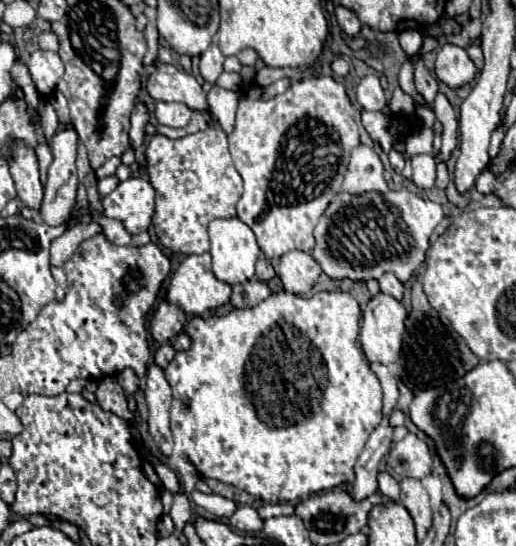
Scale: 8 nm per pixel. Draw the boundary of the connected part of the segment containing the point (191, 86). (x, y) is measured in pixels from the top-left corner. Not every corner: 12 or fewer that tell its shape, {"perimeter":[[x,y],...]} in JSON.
{"perimeter":[[155,64],[147,92],[155,100],[209,110],[201,84],[173,64]]}

